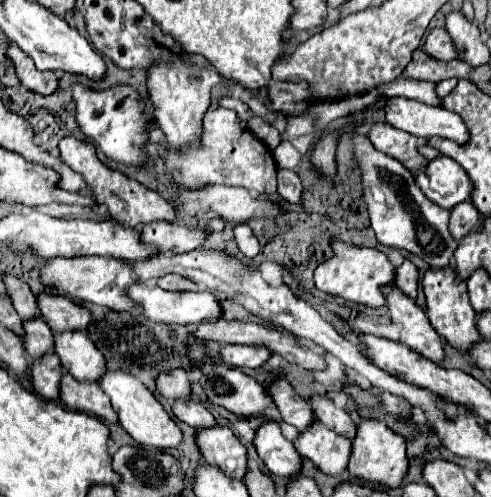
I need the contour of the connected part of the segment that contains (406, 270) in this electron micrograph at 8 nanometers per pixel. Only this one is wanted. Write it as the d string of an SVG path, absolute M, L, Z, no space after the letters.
M405 260L397 268L397 288L405 292L411 300L417 298L417 288L419 288L419 272L411 260Z

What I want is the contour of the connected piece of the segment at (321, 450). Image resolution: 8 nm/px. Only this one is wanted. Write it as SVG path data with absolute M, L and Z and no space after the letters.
M313 420L295 440L295 450L309 458L319 470L331 476L339 476L349 462L351 440L331 432L319 420Z

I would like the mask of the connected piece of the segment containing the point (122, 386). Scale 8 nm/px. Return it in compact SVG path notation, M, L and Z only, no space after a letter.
M107 370L101 380L97 380L103 392L109 396L113 410L117 412L119 426L141 446L153 446L153 448L175 448L181 444L183 434L179 426L173 422L173 418L163 410L159 400L139 382L135 376L129 376L127 372L117 372L117 370Z

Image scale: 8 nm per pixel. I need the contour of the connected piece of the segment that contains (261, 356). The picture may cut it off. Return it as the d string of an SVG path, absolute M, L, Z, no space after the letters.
M227 344L223 348L223 362L229 364L229 366L235 366L235 368L259 368L271 356L273 356L273 352L269 348L263 348L263 346L251 346L251 344L233 346L233 344Z

